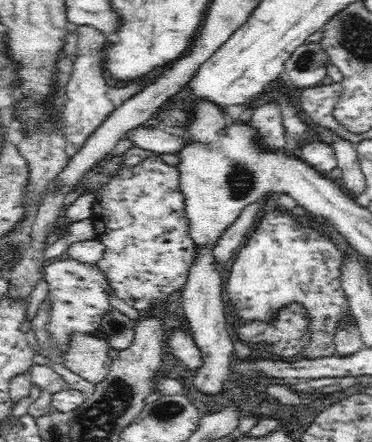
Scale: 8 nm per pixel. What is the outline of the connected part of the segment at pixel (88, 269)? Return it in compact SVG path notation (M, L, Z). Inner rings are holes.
M72 258L50 261L42 266L42 278L48 282L48 296L46 302L52 304L50 322L46 330L52 338L52 354L54 360L68 350L69 342L74 334L86 334L102 337L104 328L102 319L114 309L110 303L110 296L114 294L113 288L106 282L107 276L99 269L97 264L82 263Z

